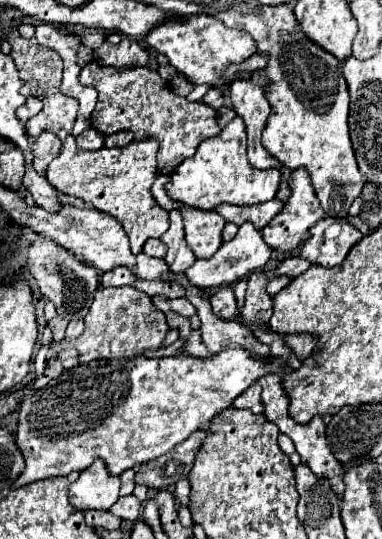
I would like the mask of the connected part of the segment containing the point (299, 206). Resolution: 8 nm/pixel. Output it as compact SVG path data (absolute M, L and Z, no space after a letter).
M303 169L291 171L291 199L287 199L287 203L283 205L283 211L279 215L275 215L275 219L271 219L271 223L267 223L267 227L261 229L261 235L269 247L279 249L279 251L293 251L303 241L309 239L309 229L313 227L313 223L317 223L323 217L325 217L325 211L321 209L315 189L311 187L311 177L307 175L307 171L303 171Z

